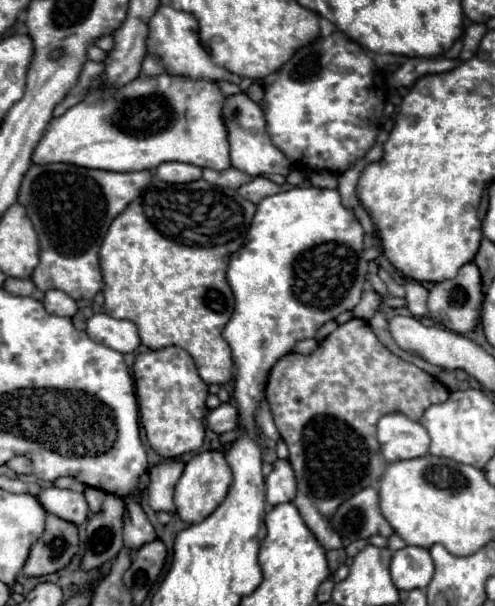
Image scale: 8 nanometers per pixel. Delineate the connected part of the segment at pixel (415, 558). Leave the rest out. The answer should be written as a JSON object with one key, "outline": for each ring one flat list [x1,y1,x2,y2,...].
{"outline":[[406,546,402,550,396,550,396,554,392,556,390,574,398,590,424,590,432,580,432,572,434,564,426,548]]}

